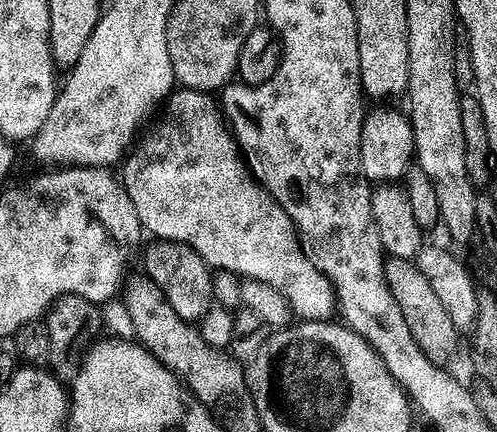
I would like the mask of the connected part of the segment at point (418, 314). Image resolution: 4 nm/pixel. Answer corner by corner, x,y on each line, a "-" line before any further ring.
388,257
383,263
383,275
389,292
393,300
397,300
397,308
401,308
401,316
405,316
405,324
409,324
409,332
413,332
413,340
417,340
421,352
429,356
429,360
447,364
461,342
461,335
453,328
453,320
449,320
449,312
445,312
437,292
433,292
433,284
425,280
425,272
421,272
419,265
410,258

